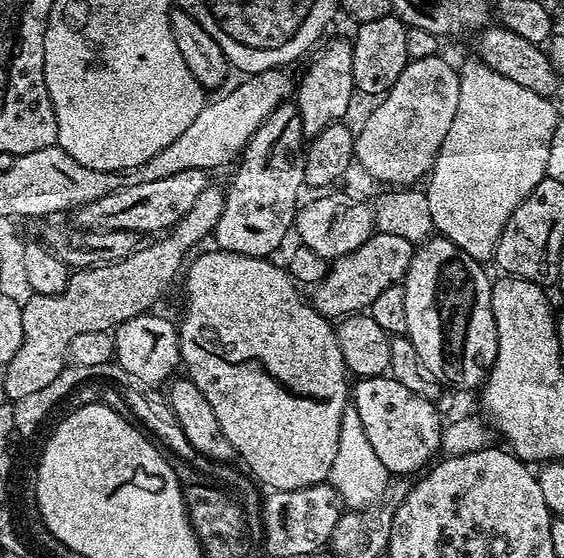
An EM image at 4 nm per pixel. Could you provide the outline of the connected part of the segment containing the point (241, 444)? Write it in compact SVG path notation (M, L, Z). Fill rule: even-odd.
M222 251L214 252L201 254L195 262L192 260L186 266L185 276L182 278L182 281L184 280L183 318L178 318L177 321L179 360L182 368L185 370L186 376L190 377L193 383L197 383L197 391L201 391L201 395L205 395L209 407L213 407L213 415L217 415L217 423L221 423L221 431L225 431L225 439L229 439L229 443L233 443L236 458L247 464L246 472L260 486L268 485L266 488L271 491L277 489L293 491L294 489L304 489L310 485L322 485L330 478L333 459L337 459L337 439L341 427L341 415L349 408L349 381L347 385L349 374L345 359L341 355L336 326L328 318L321 316L310 300L305 299L304 294L303 297L299 294L300 286L282 264L281 266L274 265L274 260L266 257L250 257Z

